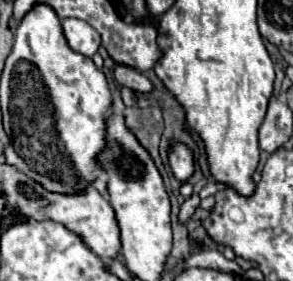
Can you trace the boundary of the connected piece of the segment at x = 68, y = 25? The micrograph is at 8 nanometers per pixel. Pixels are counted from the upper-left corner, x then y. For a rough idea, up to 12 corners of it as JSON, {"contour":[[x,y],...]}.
{"contour":[[63,19],[73,51],[93,57],[101,37],[87,21]]}

